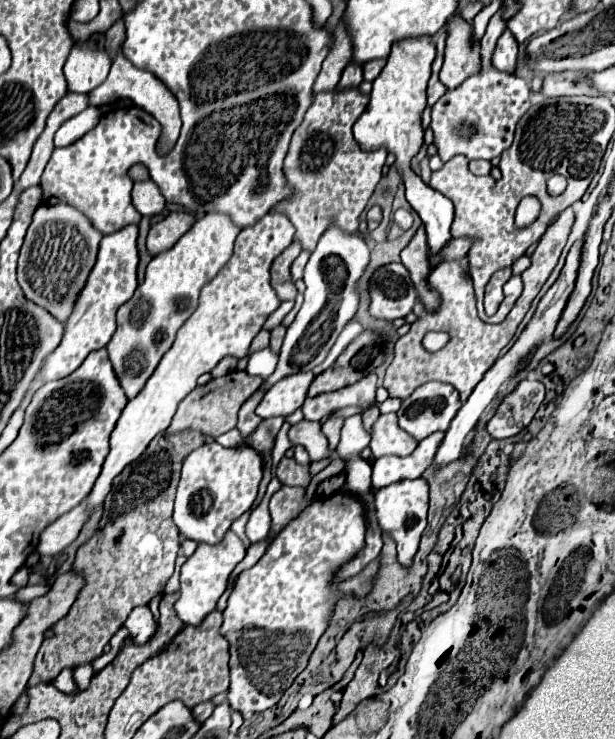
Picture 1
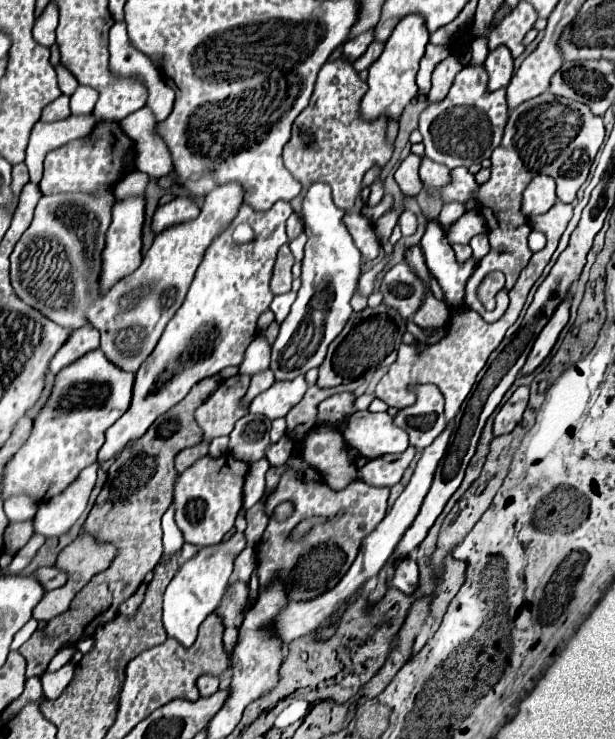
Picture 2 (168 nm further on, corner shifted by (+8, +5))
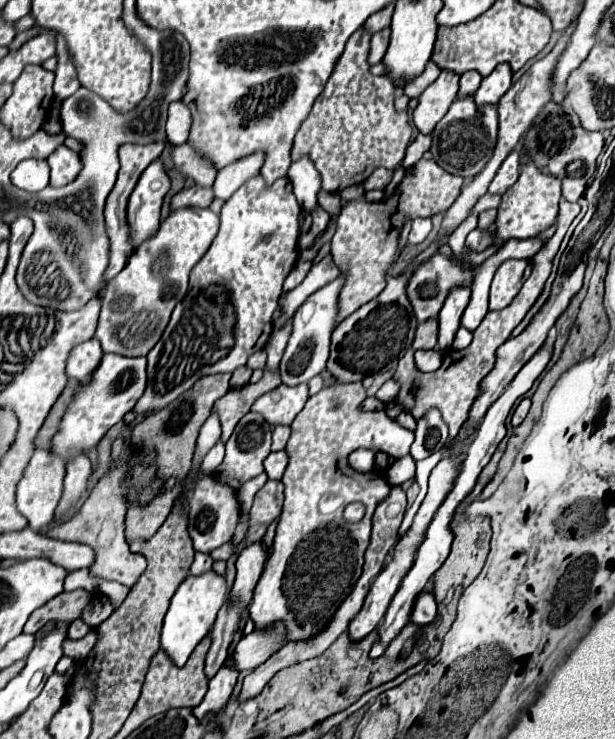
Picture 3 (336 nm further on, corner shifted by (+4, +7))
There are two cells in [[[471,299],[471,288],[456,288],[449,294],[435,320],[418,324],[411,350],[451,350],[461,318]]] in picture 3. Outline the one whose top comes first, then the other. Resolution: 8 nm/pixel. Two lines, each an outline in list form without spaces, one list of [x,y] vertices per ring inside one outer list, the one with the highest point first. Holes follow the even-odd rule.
[[[456,288],[449,294],[445,305],[437,315],[438,349],[451,350],[461,318],[471,299],[471,288]]]
[[[436,319],[418,324],[415,334],[411,347],[413,352],[438,349],[438,325]]]

